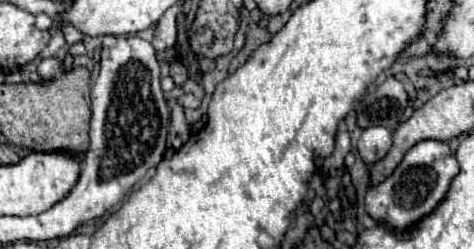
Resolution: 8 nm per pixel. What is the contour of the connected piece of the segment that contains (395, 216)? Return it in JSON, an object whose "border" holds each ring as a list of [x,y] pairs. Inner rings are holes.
{"border":[[[436,139],[420,141],[404,155],[402,163],[386,181],[368,189],[366,213],[374,217],[380,225],[394,229],[396,233],[404,233],[438,207],[438,203],[446,197],[450,183],[458,175],[458,171],[458,161],[448,143]]]}

